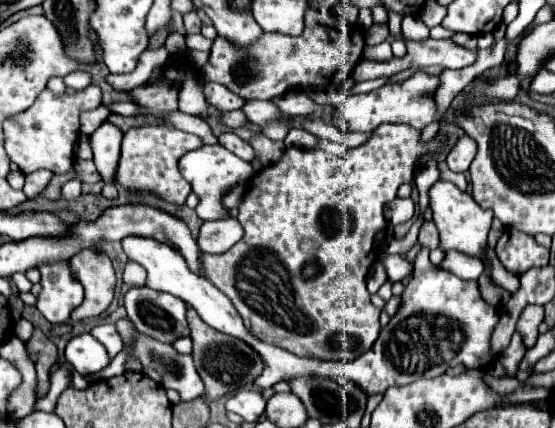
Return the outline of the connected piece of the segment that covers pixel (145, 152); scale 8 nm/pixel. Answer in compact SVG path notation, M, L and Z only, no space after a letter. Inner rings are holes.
M165 120L159 126L131 128L123 136L121 160L117 166L117 182L121 182L129 190L151 190L151 192L157 192L167 202L185 204L185 198L191 192L191 186L189 186L189 182L185 182L181 178L177 162L187 150L195 150L202 145L199 136L169 128L169 124Z

